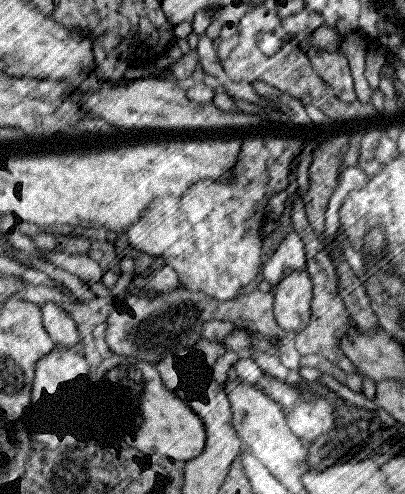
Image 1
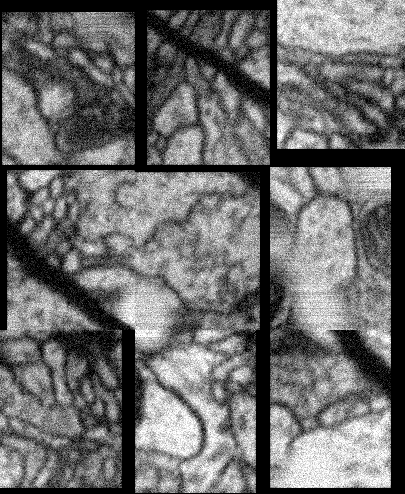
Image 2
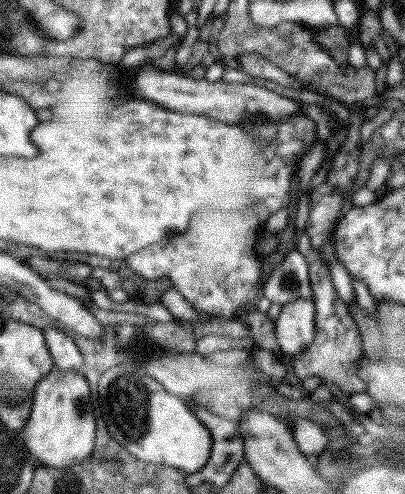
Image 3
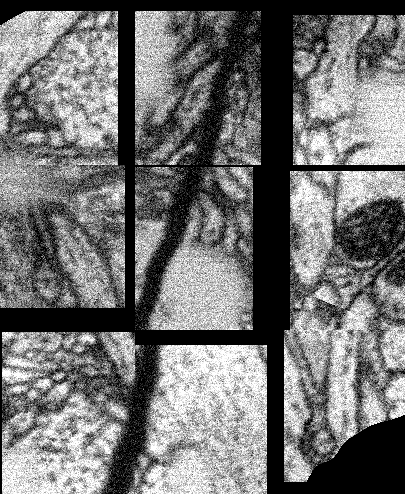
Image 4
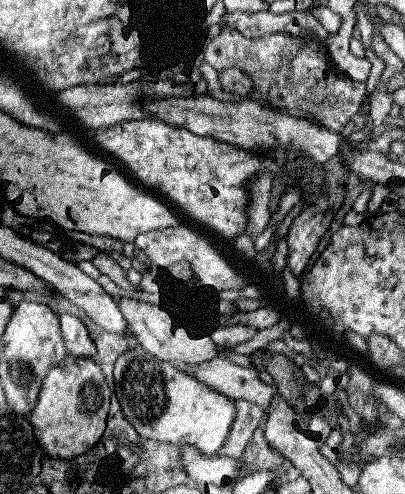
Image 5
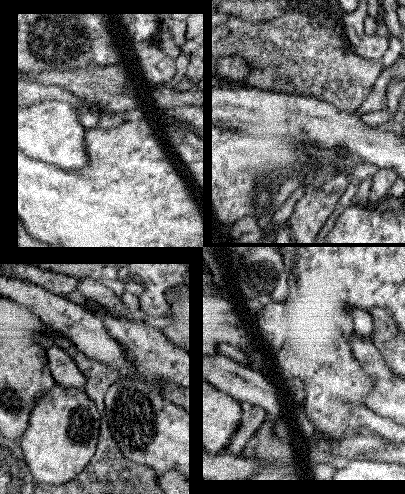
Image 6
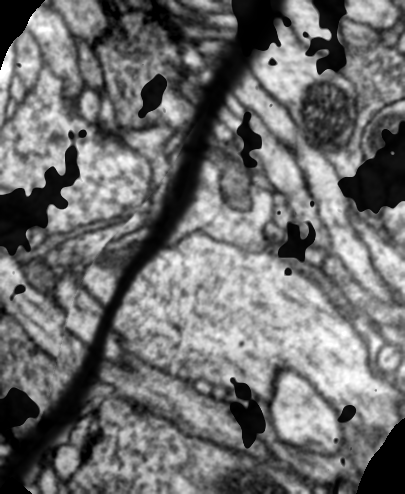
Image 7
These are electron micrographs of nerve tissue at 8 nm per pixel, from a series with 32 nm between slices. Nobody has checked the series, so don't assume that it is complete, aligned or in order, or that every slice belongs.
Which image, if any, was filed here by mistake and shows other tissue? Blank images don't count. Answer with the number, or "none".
none

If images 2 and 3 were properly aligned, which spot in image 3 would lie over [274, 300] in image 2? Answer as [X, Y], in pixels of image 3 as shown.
[13, 470]

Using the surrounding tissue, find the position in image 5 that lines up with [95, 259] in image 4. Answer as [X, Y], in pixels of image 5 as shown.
[236, 137]

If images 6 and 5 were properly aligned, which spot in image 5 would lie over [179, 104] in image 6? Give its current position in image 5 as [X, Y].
[175, 96]

